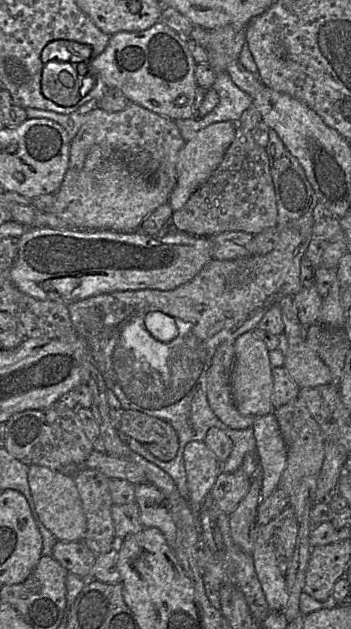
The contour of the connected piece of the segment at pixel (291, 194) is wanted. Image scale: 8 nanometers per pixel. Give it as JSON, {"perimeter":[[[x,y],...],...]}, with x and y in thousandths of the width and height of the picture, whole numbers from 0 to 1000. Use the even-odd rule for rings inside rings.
{"perimeter":[[[778,205],[764,208],[764,227],[755,237],[766,253],[792,339],[786,358],[792,385],[775,399],[749,405],[670,413],[604,412],[550,444],[481,463],[450,459],[325,463],[191,483],[199,509],[217,529],[248,545],[256,571],[288,591],[305,618],[319,620],[342,638],[342,650],[399,653],[447,663],[484,672],[499,682],[510,711],[499,728],[479,734],[444,728],[385,698],[359,693],[350,693],[350,698],[376,717],[476,752],[530,795],[536,795],[538,782],[524,739],[524,715],[538,703],[581,701],[590,685],[604,679],[641,685],[664,703],[664,712],[652,727],[624,736],[627,752],[670,750],[689,741],[695,725],[709,719],[729,717],[721,677],[689,684],[658,682],[618,665],[593,642],[590,590],[615,555],[632,545],[667,545],[692,529],[721,526],[778,485],[789,485],[812,471],[838,471],[860,458],[855,420],[892,380],[889,361],[897,355],[892,334],[906,323],[906,315],[866,269]],[[436,494],[456,494],[499,507],[507,531],[493,541],[459,544],[422,528],[410,515],[410,504]]]}

